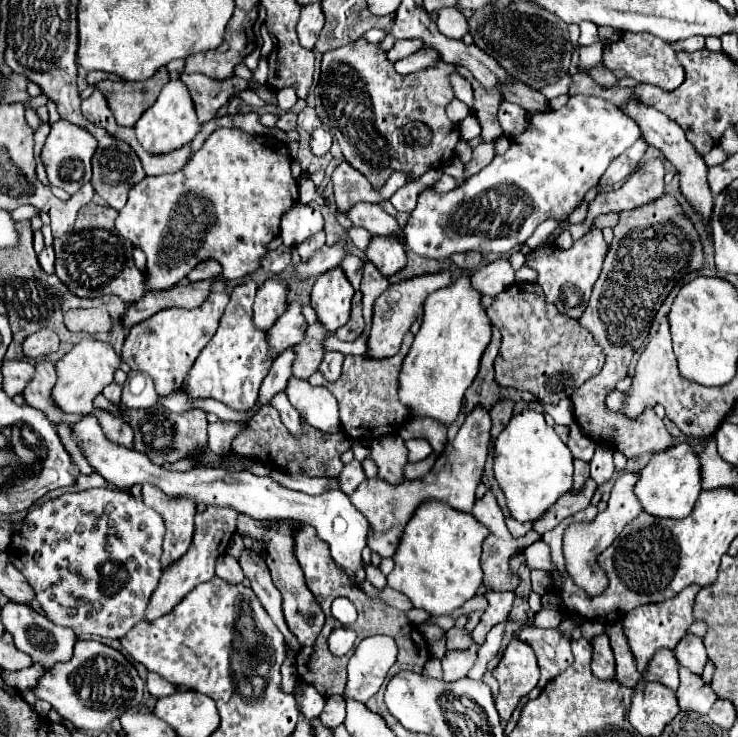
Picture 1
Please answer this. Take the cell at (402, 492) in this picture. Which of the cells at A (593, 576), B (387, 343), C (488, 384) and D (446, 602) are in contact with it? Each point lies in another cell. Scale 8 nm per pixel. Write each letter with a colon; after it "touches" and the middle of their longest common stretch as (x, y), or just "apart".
A: apart
B: apart
C: touches (478, 405)
D: touches (416, 510)

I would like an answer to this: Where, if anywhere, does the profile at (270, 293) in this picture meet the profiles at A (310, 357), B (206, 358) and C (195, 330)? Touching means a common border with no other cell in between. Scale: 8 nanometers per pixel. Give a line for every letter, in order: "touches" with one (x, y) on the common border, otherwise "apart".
A: apart
B: touches (253, 313)
C: apart

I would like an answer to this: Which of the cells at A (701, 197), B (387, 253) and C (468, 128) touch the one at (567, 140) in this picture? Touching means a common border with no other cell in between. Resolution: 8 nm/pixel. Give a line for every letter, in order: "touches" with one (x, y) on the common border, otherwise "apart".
A: touches (633, 119)
B: touches (404, 242)
C: apart

